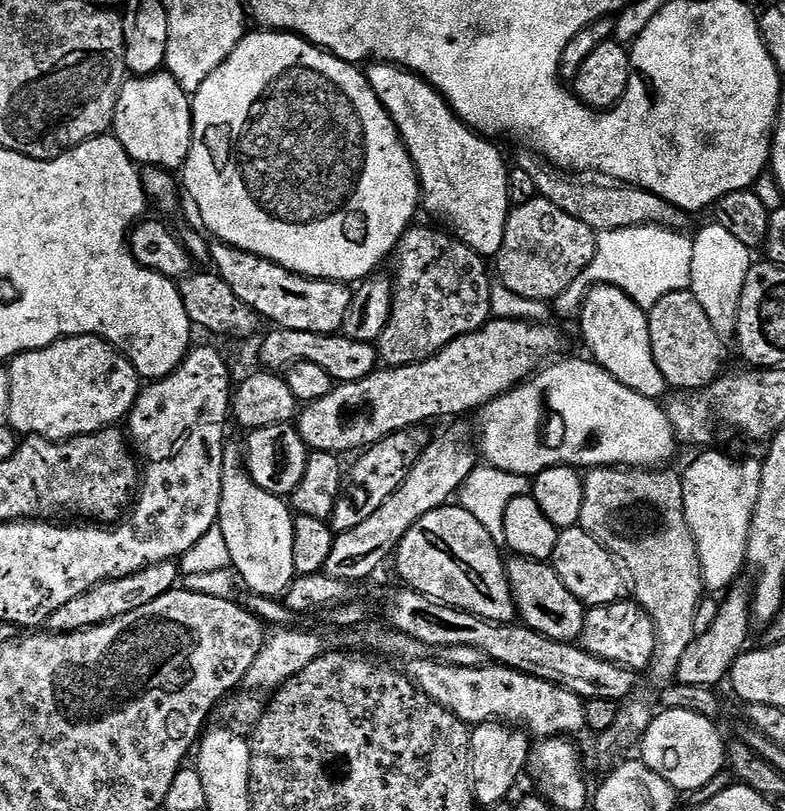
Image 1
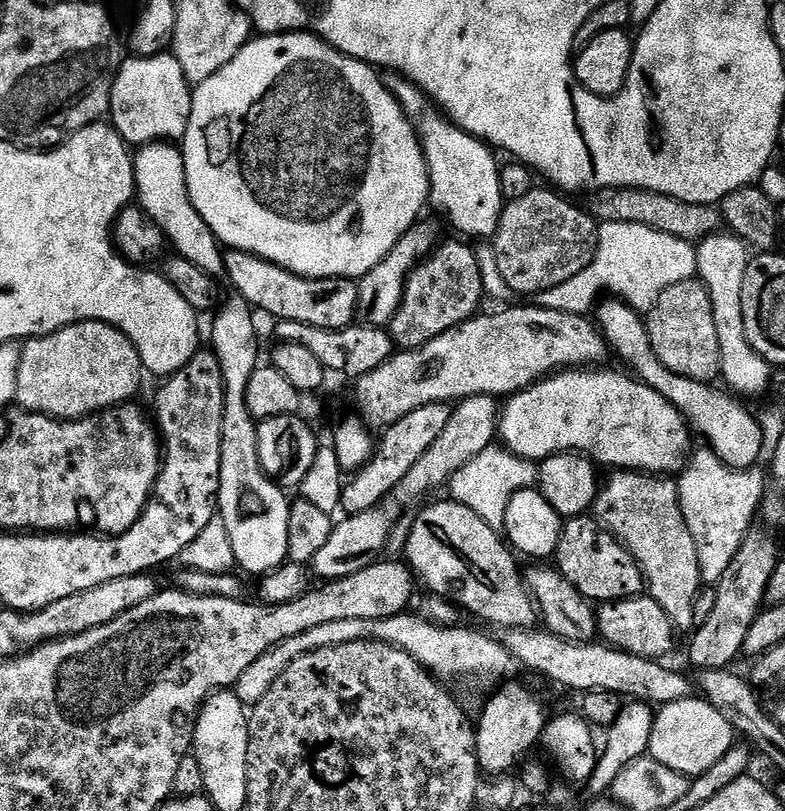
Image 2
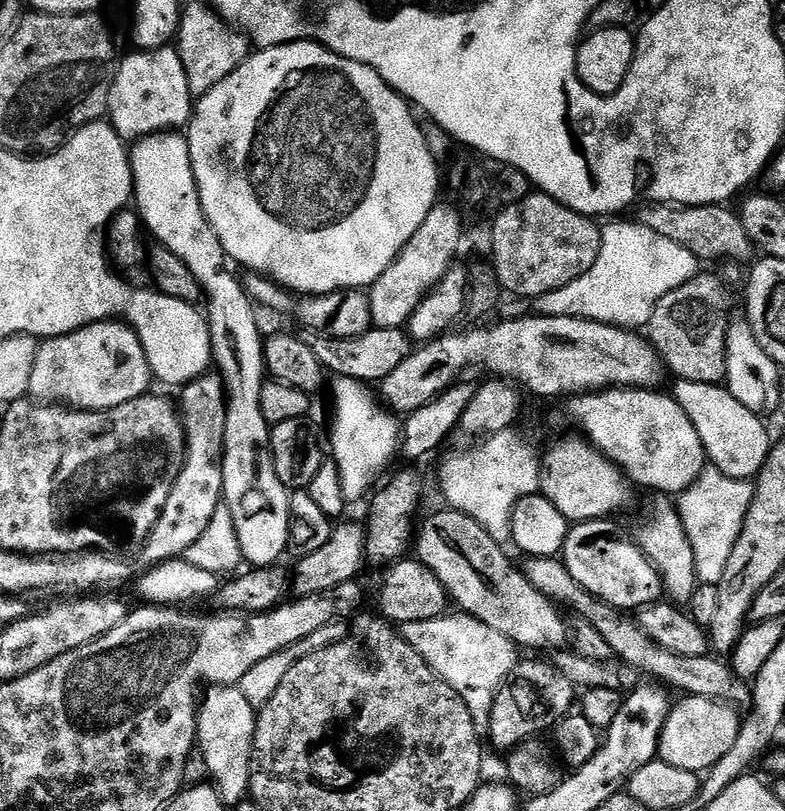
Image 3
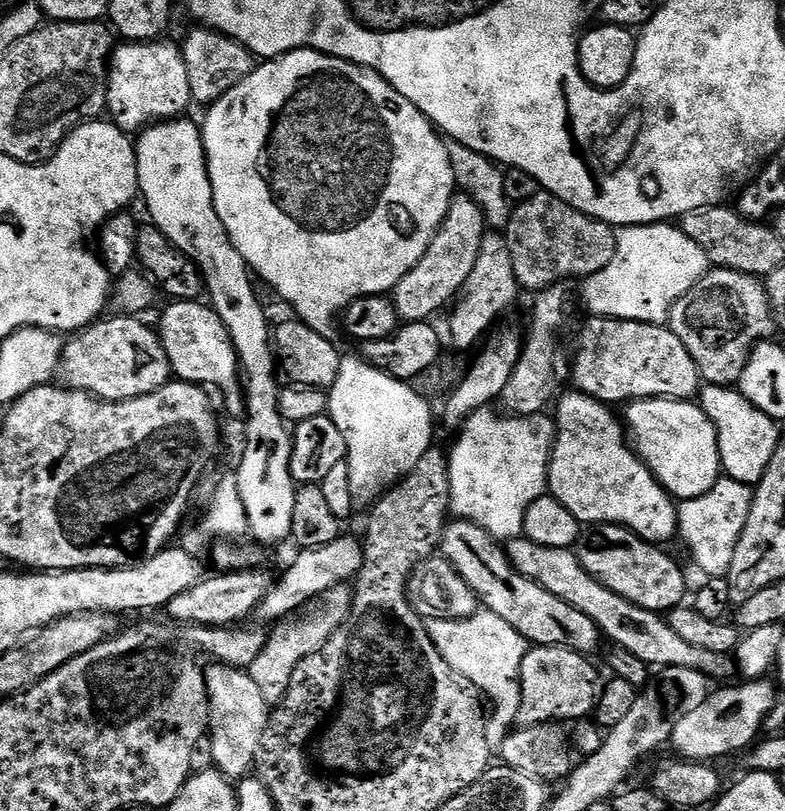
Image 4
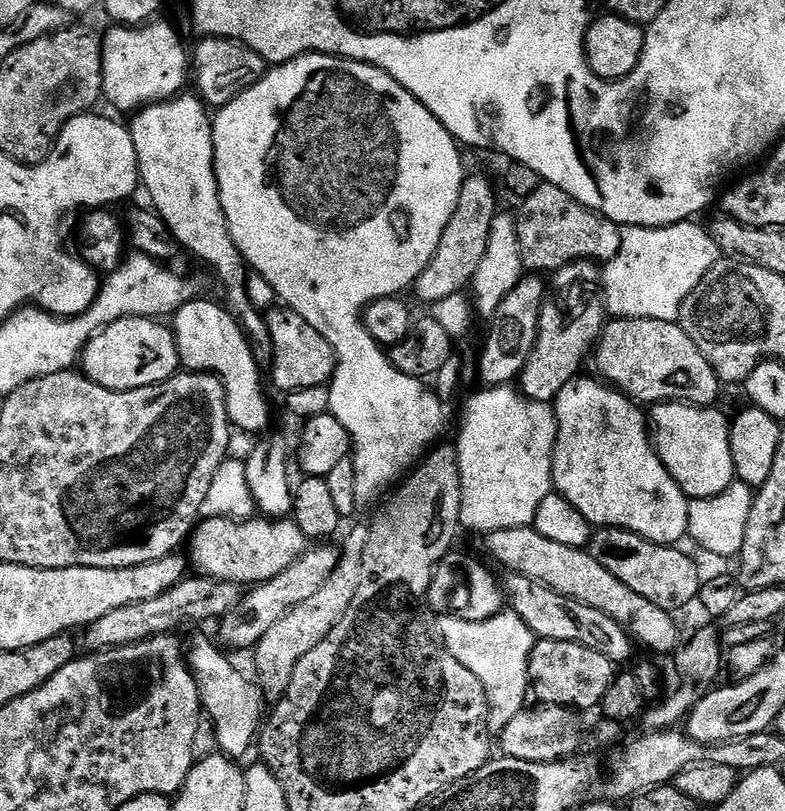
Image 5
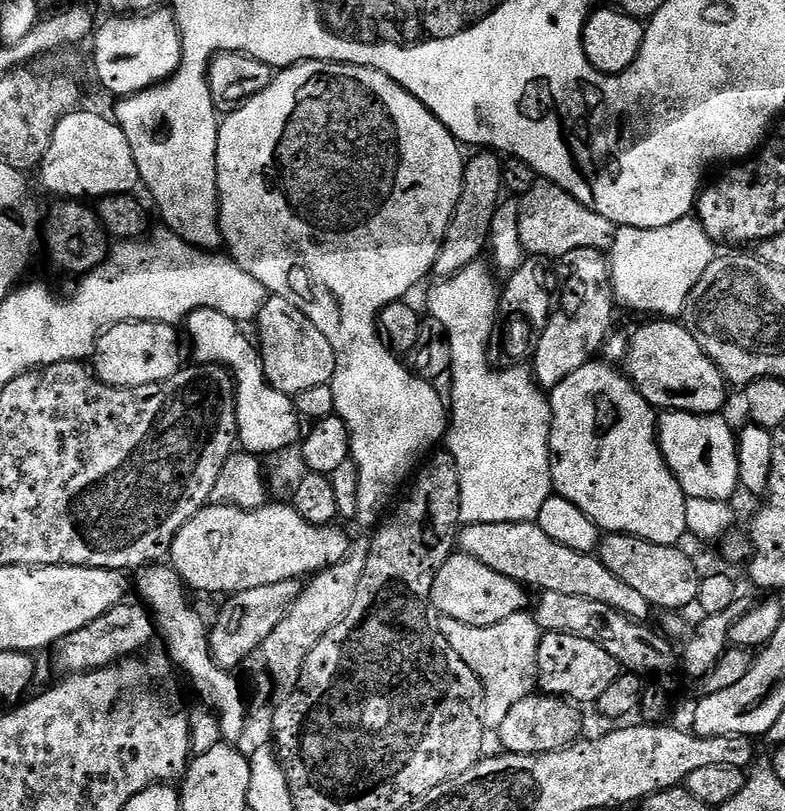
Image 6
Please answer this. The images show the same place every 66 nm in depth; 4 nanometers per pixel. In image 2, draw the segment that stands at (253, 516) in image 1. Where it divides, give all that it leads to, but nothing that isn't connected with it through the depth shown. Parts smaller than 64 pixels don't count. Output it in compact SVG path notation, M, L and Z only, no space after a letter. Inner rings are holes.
M233 295L215 313L216 321L212 324L211 351L216 353L222 366L224 379L224 421L222 422L222 454L220 455L220 495L218 497L218 517L225 523L230 546L241 573L249 572L255 578L263 578L276 571L288 560L288 510L290 500L285 489L270 476L264 475L260 465L260 447L258 446L258 424L252 419L246 406L246 388L250 378L256 373L256 324L252 321L253 309L241 296Z

